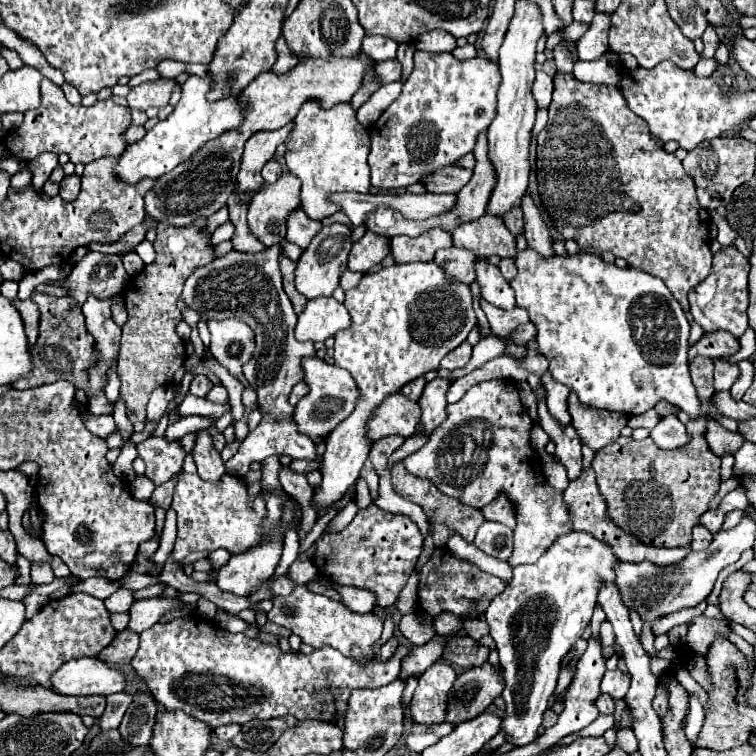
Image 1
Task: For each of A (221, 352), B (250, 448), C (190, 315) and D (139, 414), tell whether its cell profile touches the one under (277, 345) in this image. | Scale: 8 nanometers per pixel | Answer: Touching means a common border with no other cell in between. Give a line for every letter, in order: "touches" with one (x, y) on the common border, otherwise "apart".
A: touches (249, 326)
B: touches (275, 417)
C: touches (191, 308)
D: touches (191, 274)

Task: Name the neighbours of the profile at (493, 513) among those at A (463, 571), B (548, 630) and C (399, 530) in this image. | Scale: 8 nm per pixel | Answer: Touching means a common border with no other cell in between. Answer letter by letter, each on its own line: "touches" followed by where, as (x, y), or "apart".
A: apart
B: apart
C: apart

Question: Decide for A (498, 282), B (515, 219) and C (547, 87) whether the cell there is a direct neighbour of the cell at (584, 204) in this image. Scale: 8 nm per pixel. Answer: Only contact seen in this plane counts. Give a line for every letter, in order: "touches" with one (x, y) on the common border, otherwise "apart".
A: apart
B: apart
C: touches (553, 92)

